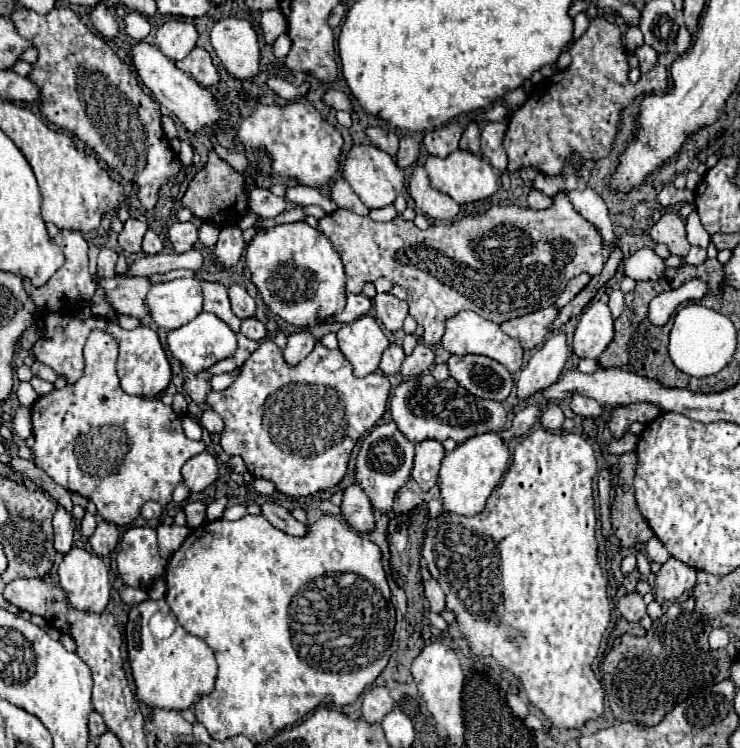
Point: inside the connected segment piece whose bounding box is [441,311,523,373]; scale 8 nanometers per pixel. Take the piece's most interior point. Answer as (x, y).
(467, 332)

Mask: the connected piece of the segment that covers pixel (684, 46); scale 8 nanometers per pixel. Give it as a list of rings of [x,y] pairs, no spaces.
[[[681,27],[679,29],[679,35],[677,35],[677,53],[683,55],[691,45],[691,33],[687,31],[687,27]]]

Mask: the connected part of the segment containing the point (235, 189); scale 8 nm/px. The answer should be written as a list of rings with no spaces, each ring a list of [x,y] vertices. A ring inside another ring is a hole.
[[[209,151],[209,161],[189,183],[189,187],[181,199],[181,207],[191,209],[191,213],[197,219],[201,219],[203,223],[211,223],[215,227],[235,225],[249,211],[245,177],[237,169],[233,169],[227,161],[223,161],[215,151]]]

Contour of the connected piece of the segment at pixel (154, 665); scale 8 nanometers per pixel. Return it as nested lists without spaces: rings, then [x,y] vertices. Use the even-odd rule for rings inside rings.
[[[147,599],[139,605],[133,605],[125,629],[129,663],[137,687],[137,699],[149,707],[181,711],[191,707],[199,695],[211,691],[217,677],[217,663],[211,647],[203,639],[187,633],[181,625],[177,625],[175,633],[169,639],[155,639],[149,631],[149,617],[157,611],[169,613],[165,599]]]

